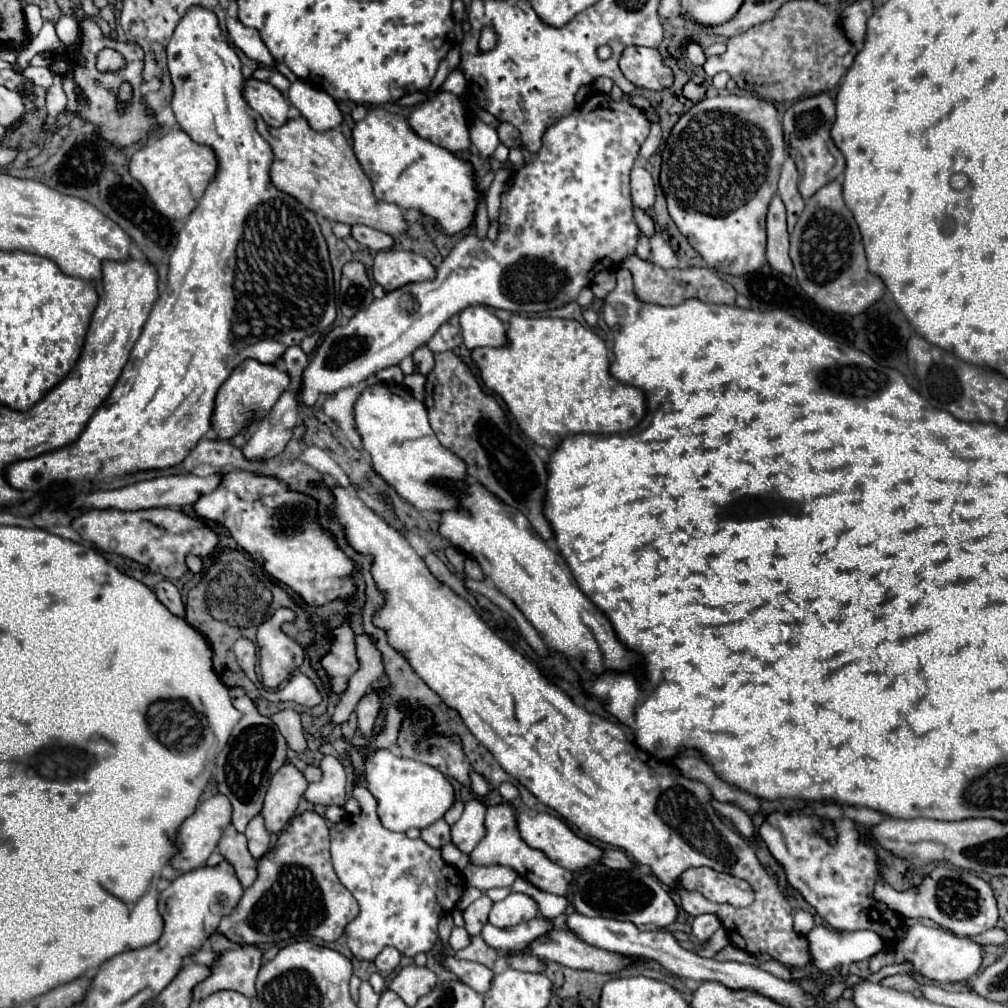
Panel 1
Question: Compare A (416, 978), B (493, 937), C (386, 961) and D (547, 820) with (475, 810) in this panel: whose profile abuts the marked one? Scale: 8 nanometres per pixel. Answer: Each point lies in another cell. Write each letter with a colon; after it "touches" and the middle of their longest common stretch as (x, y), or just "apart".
A: apart
B: apart
C: apart
D: apart

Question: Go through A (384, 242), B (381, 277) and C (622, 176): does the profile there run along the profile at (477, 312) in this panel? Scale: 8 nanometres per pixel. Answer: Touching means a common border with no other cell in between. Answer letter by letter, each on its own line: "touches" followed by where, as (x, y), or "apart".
A: apart
B: apart
C: touches (470, 305)

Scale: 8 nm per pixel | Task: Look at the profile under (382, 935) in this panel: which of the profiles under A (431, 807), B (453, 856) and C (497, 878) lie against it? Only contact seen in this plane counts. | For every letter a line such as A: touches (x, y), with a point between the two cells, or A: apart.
A: touches (377, 812)
B: touches (448, 863)
C: touches (462, 877)

